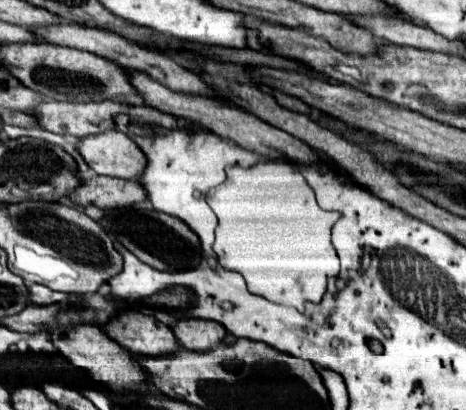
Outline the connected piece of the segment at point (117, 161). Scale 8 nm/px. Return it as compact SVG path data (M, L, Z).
M120 130L82 138L78 150L86 158L88 166L102 176L138 180L148 164L140 146Z

